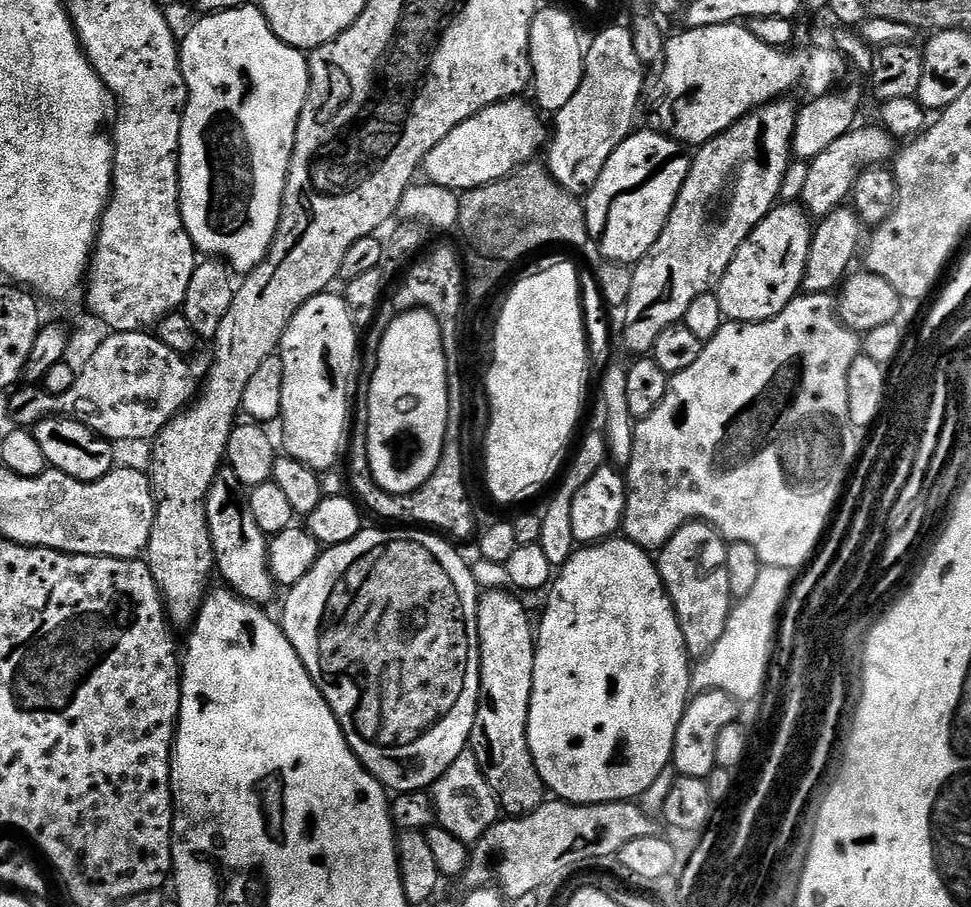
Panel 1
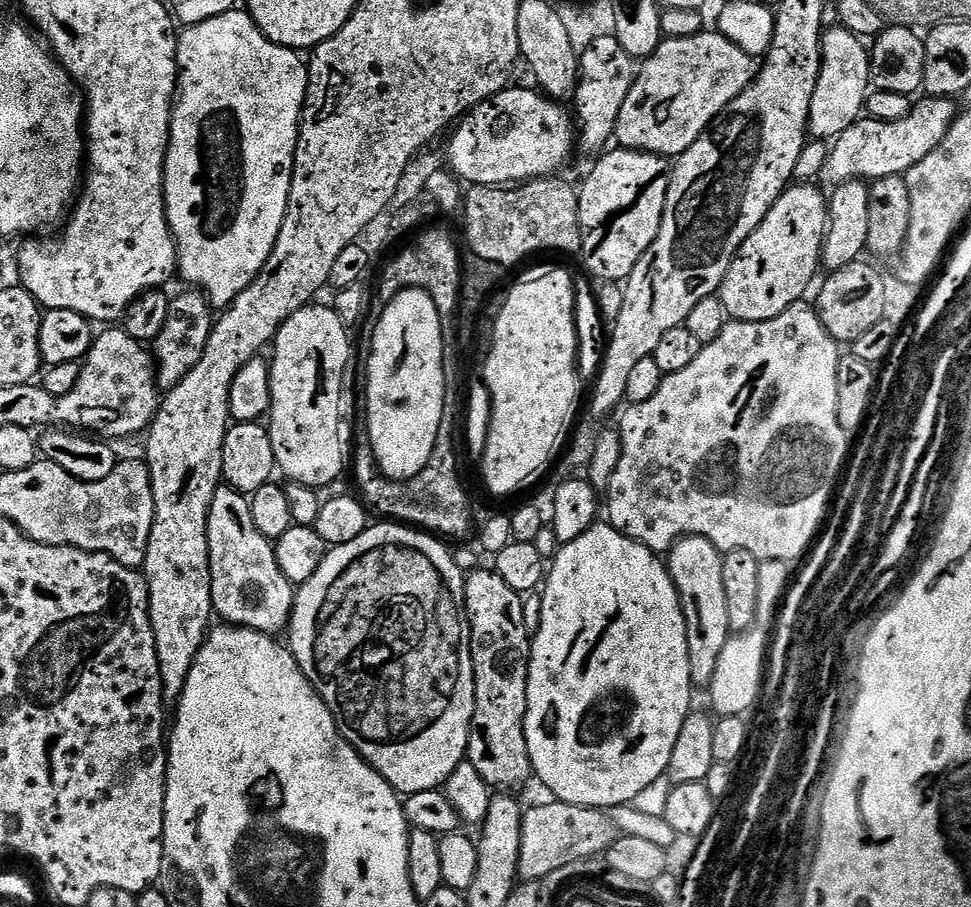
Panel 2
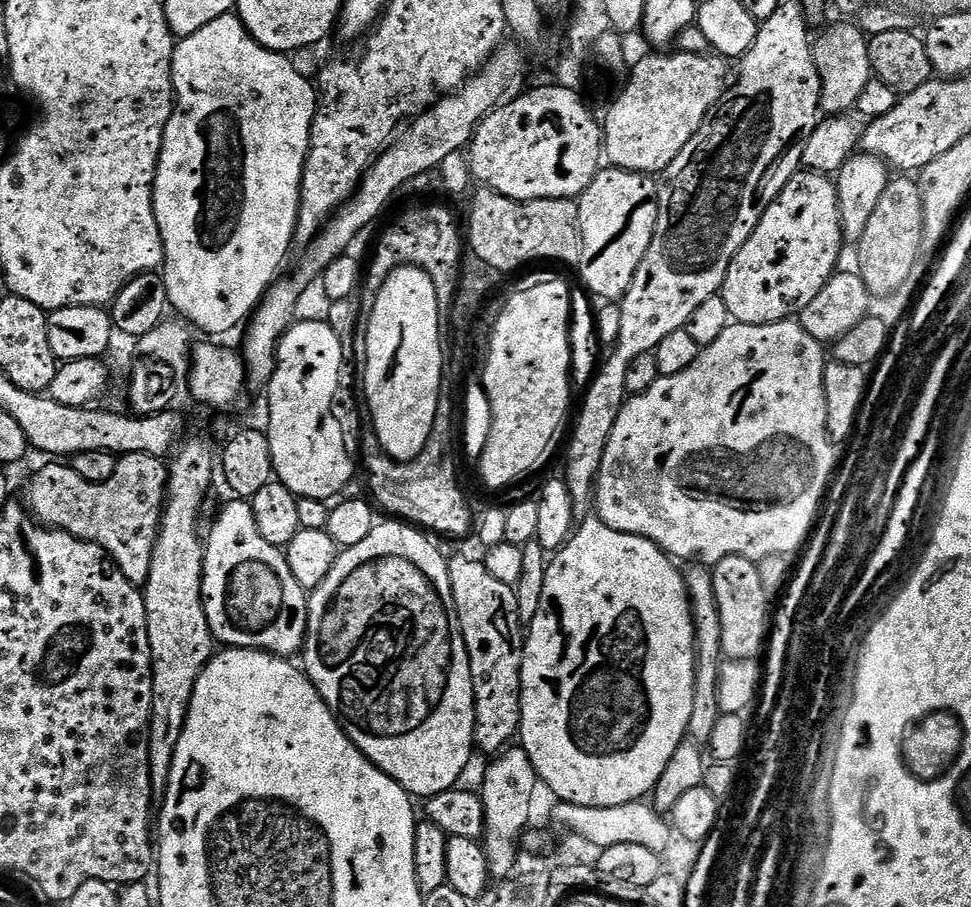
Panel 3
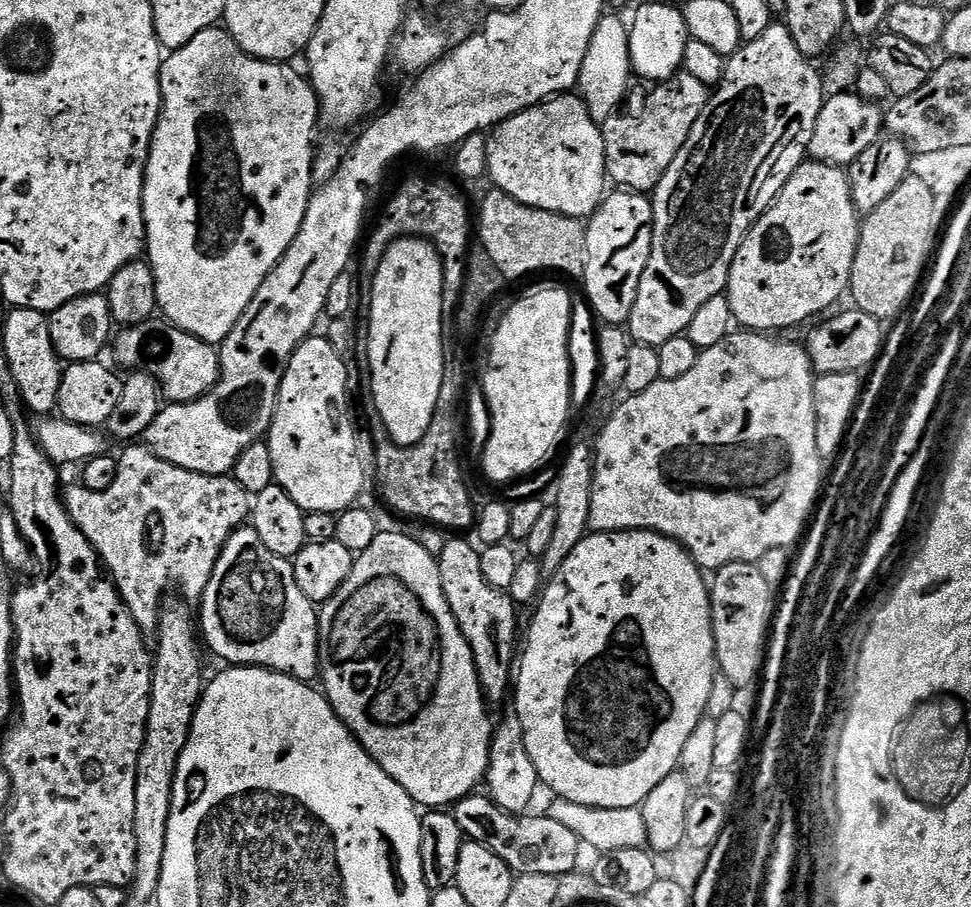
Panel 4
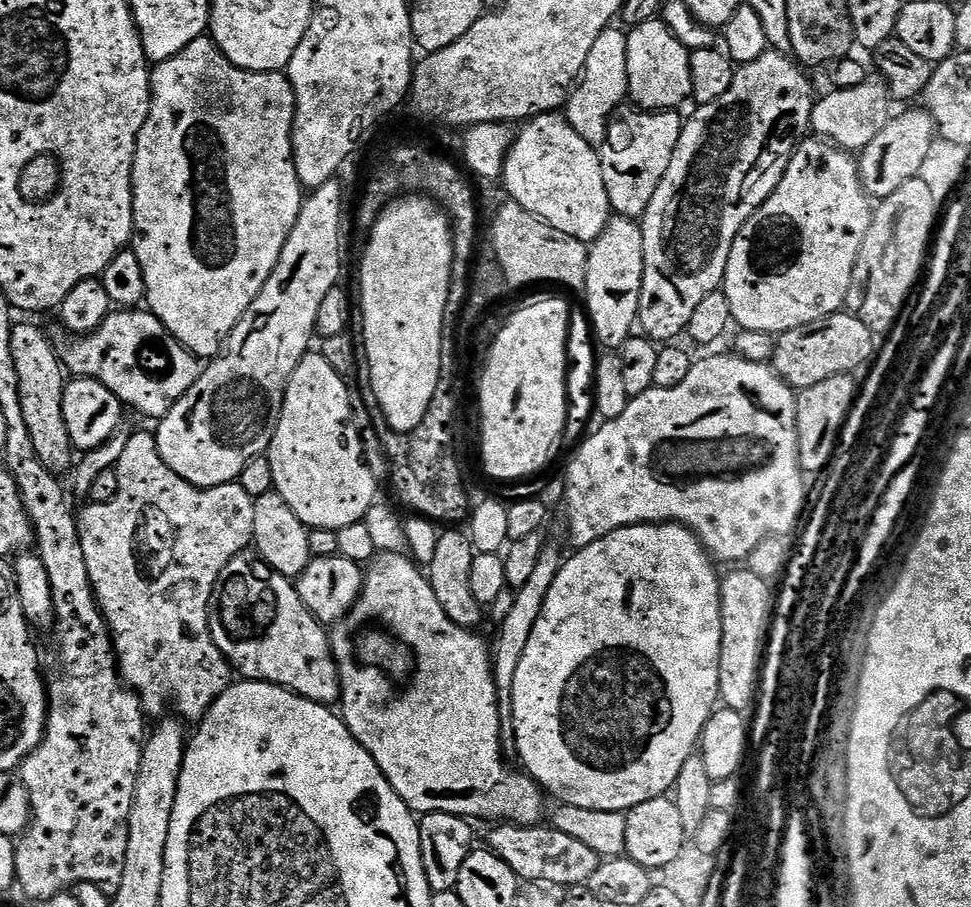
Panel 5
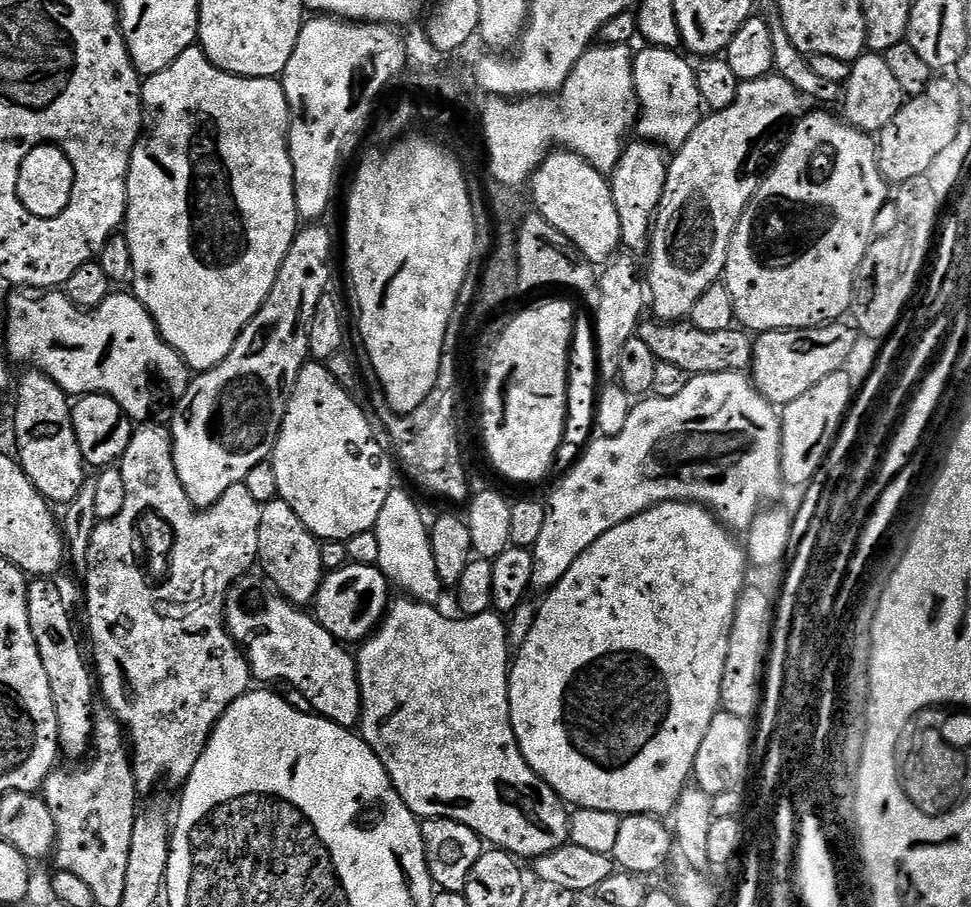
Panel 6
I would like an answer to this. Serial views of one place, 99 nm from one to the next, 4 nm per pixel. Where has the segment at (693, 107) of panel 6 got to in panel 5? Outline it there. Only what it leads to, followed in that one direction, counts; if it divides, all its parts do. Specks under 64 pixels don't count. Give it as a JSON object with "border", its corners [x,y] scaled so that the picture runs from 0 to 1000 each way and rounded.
{"border":[[[673,20],[661,24],[647,35],[647,106],[656,120],[669,123],[687,123],[699,120],[700,114],[713,104],[711,55],[686,30],[683,21]]]}

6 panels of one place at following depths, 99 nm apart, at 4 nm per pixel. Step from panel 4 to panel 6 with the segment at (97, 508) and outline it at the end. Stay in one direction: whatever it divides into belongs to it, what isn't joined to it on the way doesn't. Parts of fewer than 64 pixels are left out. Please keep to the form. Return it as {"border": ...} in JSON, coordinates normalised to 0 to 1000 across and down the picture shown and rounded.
{"border":[[[157,465],[145,466],[137,475],[134,492],[130,492],[128,504],[122,509],[122,515],[126,523],[126,531],[130,531],[130,553],[126,557],[122,571],[102,574],[96,585],[89,632],[91,645],[87,648],[87,657],[91,660],[91,701],[95,705],[93,723],[97,729],[97,750],[101,755],[101,767],[105,776],[107,772],[106,779],[128,802],[136,831],[140,867],[145,874],[148,874],[163,868],[168,860],[174,860],[181,867],[188,867],[193,862],[200,845],[204,845],[204,836],[210,824],[214,821],[214,815],[218,813],[223,796],[231,791],[238,776],[256,763],[261,753],[260,741],[255,736],[255,725],[250,714],[239,705],[235,689],[231,686],[231,662],[235,658],[241,641],[258,632],[260,622],[262,626],[265,621],[266,580],[270,558],[262,553],[262,548],[257,546],[257,540],[253,540],[251,533],[237,536],[237,540],[233,540],[233,545],[229,545],[229,549],[214,560],[204,561],[199,558],[183,527],[181,510],[177,507],[177,482],[174,473]]]}

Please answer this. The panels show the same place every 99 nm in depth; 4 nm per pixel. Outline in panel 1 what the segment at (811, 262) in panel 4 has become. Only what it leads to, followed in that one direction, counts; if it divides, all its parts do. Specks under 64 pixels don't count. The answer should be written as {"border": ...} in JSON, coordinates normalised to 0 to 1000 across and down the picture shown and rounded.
{"border":[[[803,223],[764,267],[735,321],[747,354],[775,357],[797,351],[825,321],[836,270],[837,244],[820,223]]]}

